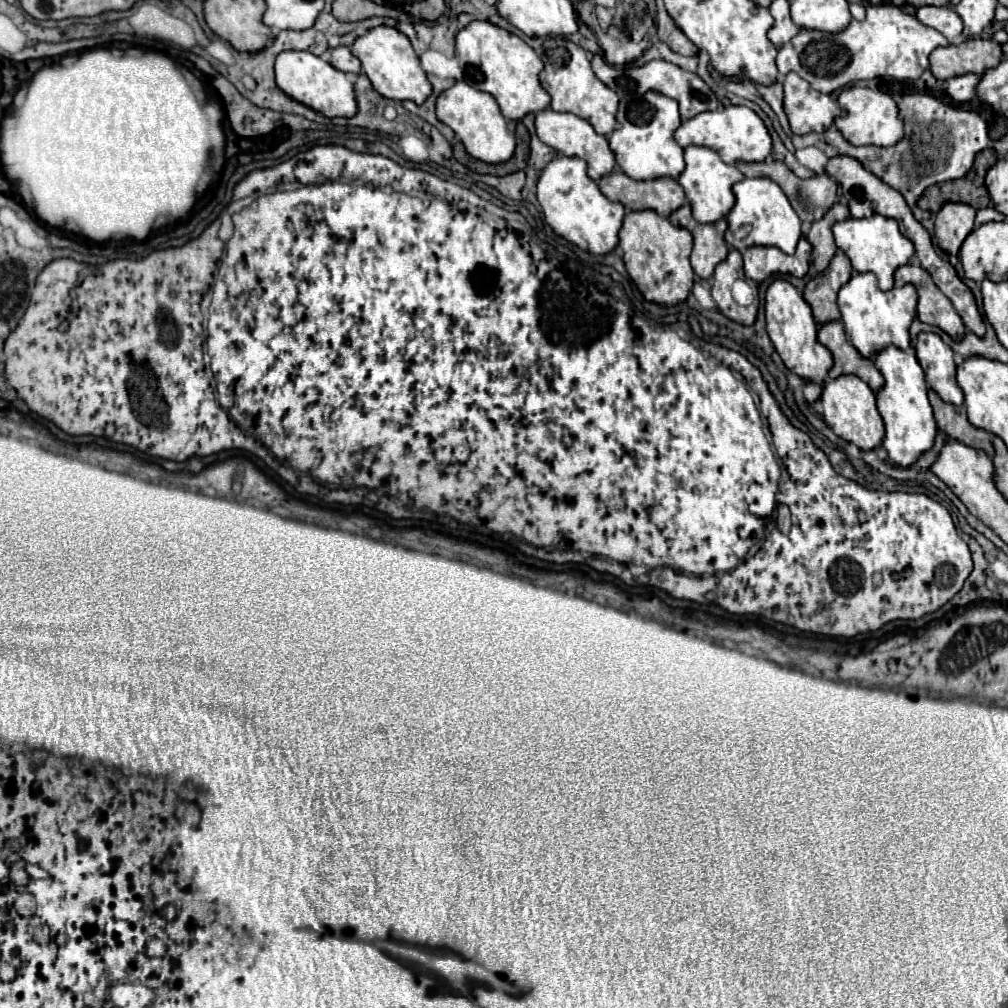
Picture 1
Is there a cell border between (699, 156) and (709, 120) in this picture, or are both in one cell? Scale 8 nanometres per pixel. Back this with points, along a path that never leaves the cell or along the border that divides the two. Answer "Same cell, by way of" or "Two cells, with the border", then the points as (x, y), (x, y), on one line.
Two cells, with the border (684, 148), (689, 147), (690, 145), (708, 147), (708, 149), (716, 151), (716, 153), (720, 156), (720, 159), (724, 161), (724, 163), (735, 164)

